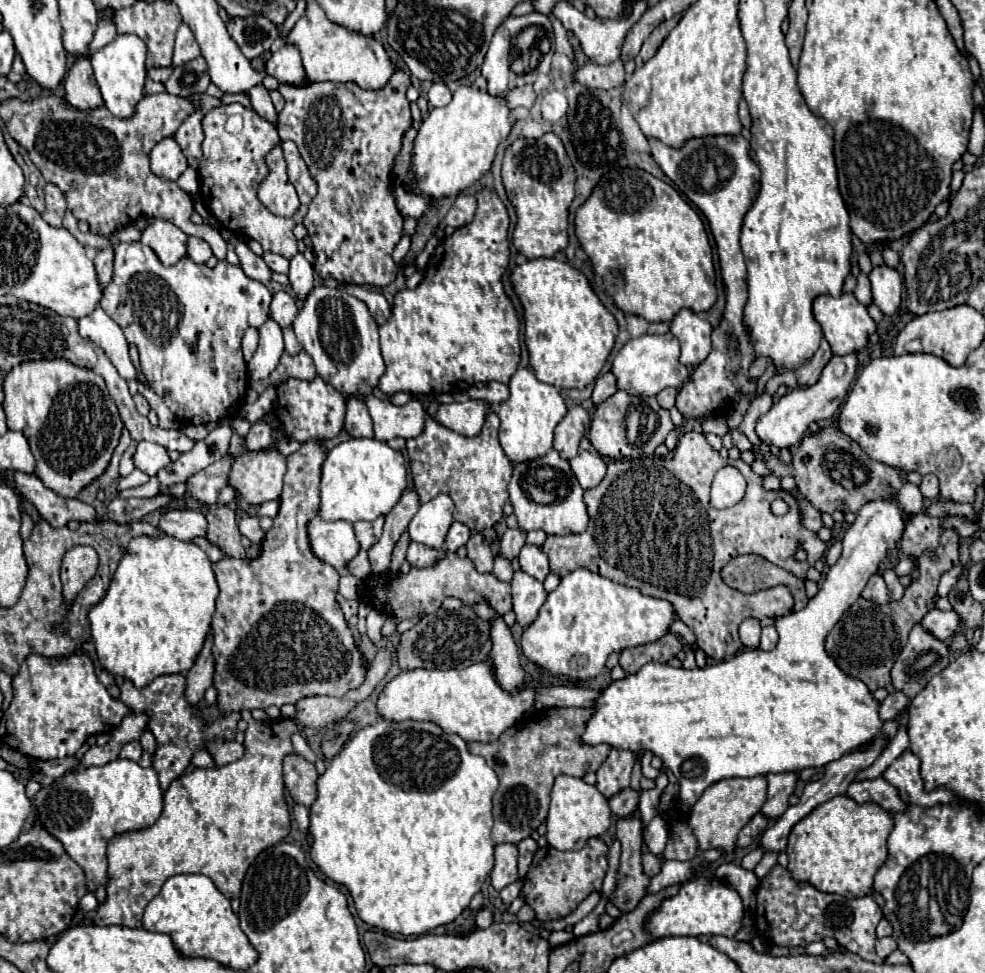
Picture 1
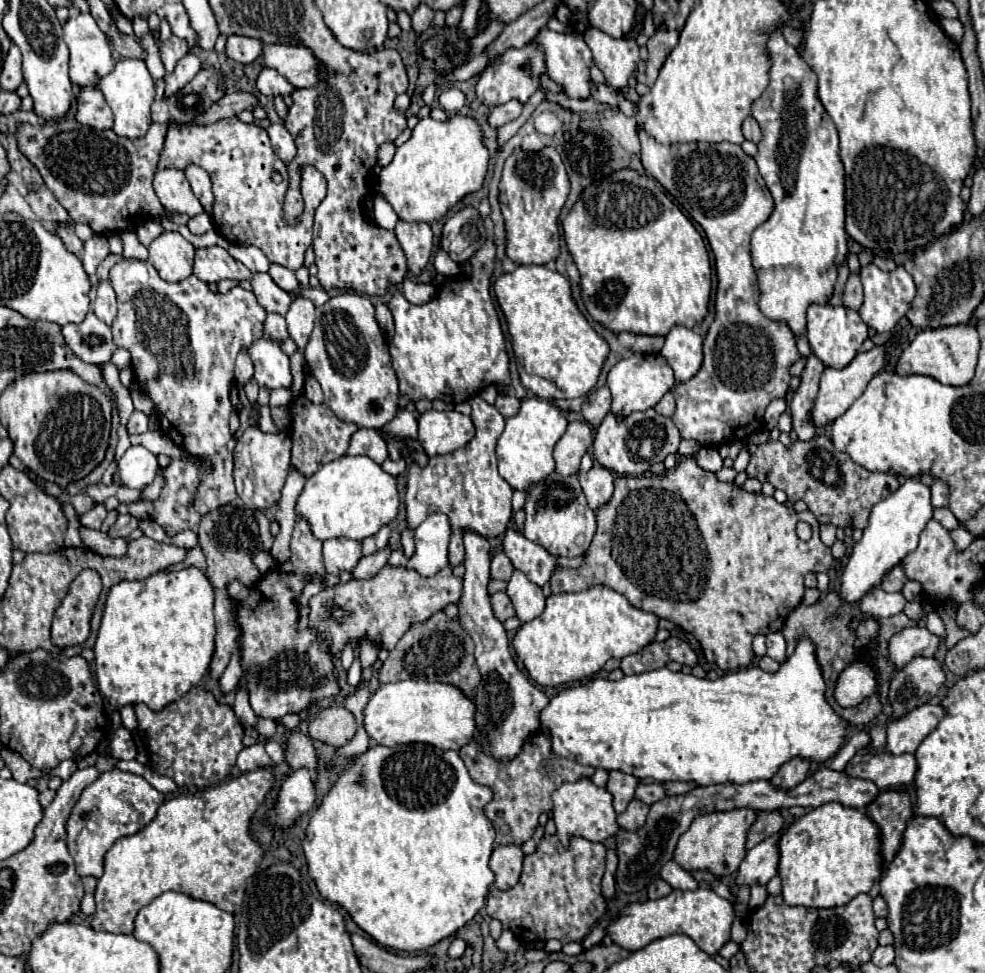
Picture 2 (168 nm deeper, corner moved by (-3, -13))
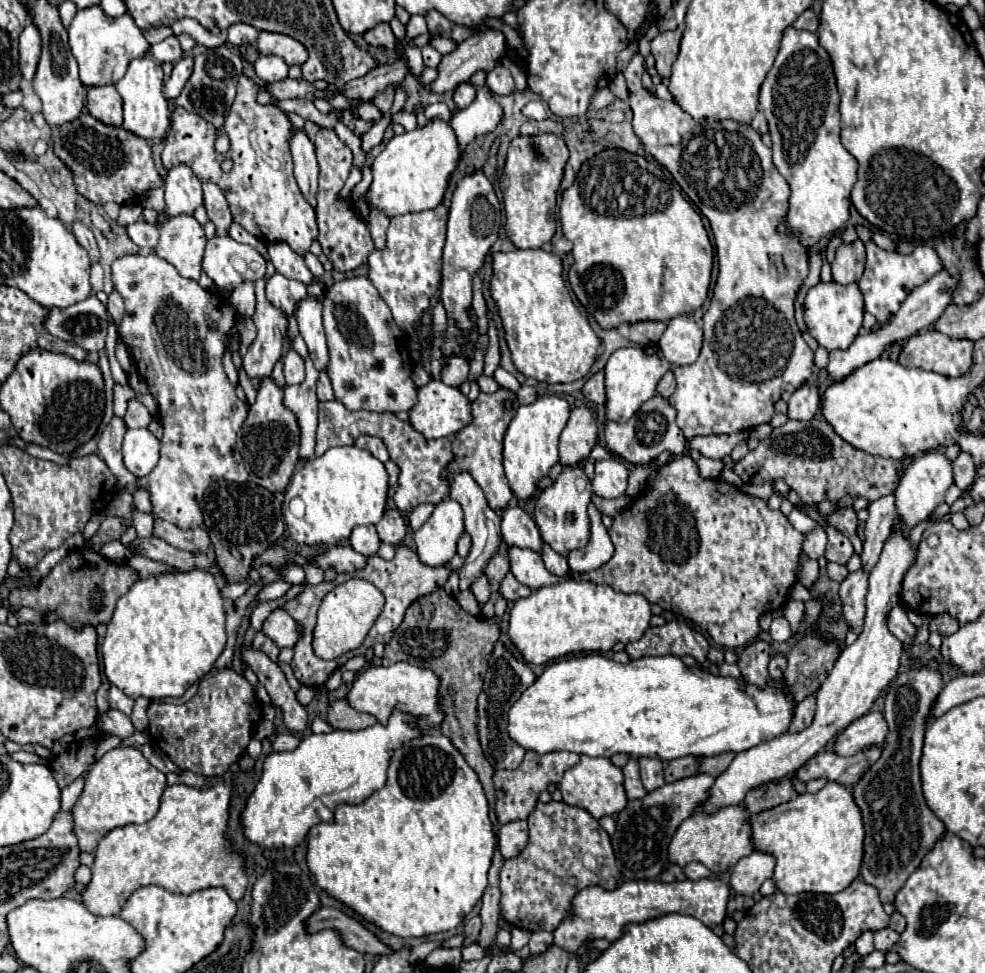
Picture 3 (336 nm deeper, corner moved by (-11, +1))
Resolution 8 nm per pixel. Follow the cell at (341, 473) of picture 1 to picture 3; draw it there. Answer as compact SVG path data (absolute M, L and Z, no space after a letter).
M340 446L304 462L294 472L292 482L286 488L282 512L294 542L306 546L332 546L348 540L354 526L378 524L386 508L386 498L388 474L384 464L362 448Z

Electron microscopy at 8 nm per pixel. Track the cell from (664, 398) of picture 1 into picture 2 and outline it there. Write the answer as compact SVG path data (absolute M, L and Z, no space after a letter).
M672 392L664 394L664 398L654 406L654 410L656 410L658 414L662 414L662 416L672 416L672 414L674 414L674 410L676 410L676 402L674 402Z

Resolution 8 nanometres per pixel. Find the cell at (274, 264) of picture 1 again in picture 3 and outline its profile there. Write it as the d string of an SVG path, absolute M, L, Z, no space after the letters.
M270 242L268 244L268 258L274 266L276 272L284 274L286 278L310 284L312 282L312 272L306 268L304 260L300 254L296 254L288 244L284 242Z

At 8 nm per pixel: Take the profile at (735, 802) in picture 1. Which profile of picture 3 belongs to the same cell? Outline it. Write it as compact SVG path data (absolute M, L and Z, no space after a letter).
M728 806L718 810L716 814L704 814L696 812L688 820L684 820L670 846L668 846L668 860L686 866L688 862L700 862L706 868L710 868L714 874L722 874L728 868L732 868L740 858L754 852L754 846L750 842L750 828L748 828L750 814L742 806Z

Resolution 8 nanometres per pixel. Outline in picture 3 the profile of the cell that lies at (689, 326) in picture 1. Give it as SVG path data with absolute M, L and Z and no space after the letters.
M676 316L668 320L658 346L670 364L694 364L702 348L702 328L692 316Z

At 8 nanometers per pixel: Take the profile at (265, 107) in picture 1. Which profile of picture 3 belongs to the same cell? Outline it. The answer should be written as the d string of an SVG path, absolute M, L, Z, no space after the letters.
M294 130L294 136L290 138L290 150L294 158L294 176L300 186L302 196L306 202L316 208L316 192L318 192L318 162L314 154L314 144L308 140L308 136L300 130Z

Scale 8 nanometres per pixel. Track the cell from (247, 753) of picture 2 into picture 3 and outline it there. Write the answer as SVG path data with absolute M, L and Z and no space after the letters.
M286 732L286 734L278 734L278 736L276 736L276 740L272 742L272 748L274 748L276 752L282 752L282 750L292 750L292 748L296 748L298 744L300 744L300 738L294 736L294 734L290 734L290 732Z

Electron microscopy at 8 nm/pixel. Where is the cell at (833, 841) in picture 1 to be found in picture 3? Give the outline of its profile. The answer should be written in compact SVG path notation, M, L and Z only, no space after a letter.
M826 782L826 786L816 794L804 792L770 810L752 814L748 824L754 848L758 852L766 852L776 858L772 880L776 884L776 890L780 890L782 894L800 894L800 892L836 894L842 892L852 880L860 876L860 860L864 856L864 826L860 820L860 808L856 808L852 792L838 782Z

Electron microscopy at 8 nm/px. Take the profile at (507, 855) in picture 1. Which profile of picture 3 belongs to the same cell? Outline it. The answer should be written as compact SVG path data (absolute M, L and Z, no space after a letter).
M514 820L514 822L500 826L498 846L504 858L516 856L524 848L526 842L528 842L528 822L526 820Z

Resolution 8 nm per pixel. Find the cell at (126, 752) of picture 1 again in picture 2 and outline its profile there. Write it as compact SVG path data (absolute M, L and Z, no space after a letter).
M120 726L114 732L114 736L110 740L110 752L118 760L136 760L138 752L136 752L136 746L132 742L132 734L124 726Z

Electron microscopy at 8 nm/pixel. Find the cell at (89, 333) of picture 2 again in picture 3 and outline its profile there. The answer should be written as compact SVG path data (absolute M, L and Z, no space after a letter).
M96 296L68 306L68 308L48 308L44 318L44 330L54 338L72 342L88 352L100 352L106 344L108 314Z

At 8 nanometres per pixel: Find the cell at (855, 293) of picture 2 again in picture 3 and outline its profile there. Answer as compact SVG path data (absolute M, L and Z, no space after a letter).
M854 240L854 242L844 242L842 246L836 248L836 258L830 264L832 266L832 278L838 284L850 284L860 280L864 272L864 242Z

